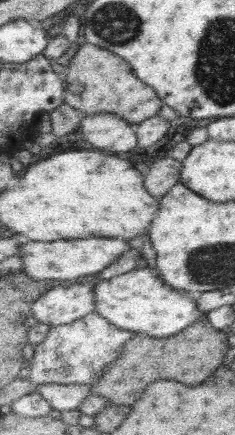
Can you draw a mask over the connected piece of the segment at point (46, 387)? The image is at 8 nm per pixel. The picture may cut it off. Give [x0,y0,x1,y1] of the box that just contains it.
[38,384,94,410]

